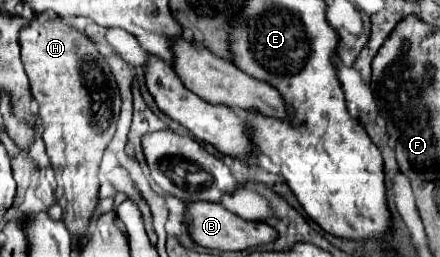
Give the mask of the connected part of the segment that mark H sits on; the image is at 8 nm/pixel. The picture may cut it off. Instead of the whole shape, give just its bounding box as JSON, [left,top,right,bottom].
[20,17,120,239]

